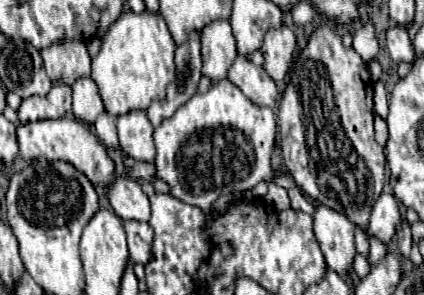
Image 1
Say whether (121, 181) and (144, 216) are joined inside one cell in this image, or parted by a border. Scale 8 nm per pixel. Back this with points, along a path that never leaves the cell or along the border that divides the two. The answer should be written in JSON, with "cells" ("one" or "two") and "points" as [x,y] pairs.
{"cells":"one","points":[[127,202]]}

